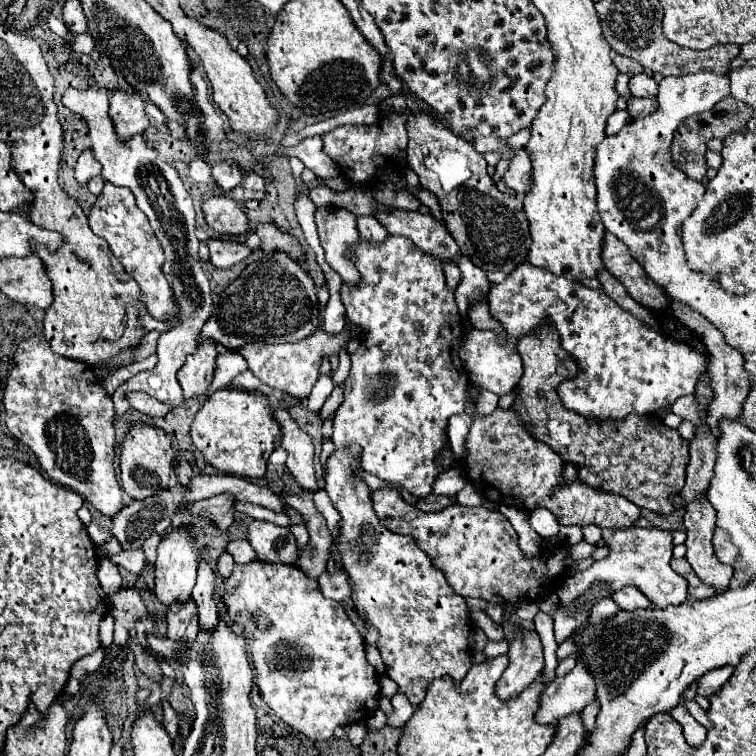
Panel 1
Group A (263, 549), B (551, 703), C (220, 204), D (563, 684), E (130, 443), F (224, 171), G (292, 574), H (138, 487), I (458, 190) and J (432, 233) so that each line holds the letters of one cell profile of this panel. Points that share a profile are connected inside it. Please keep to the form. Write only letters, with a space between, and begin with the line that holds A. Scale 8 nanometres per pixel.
A
B D
C
E H
F
G
I
J

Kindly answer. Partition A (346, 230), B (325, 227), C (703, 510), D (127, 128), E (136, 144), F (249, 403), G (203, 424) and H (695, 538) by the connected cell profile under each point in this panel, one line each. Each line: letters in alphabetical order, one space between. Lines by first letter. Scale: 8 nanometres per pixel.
A B
C H
D
E
F G

